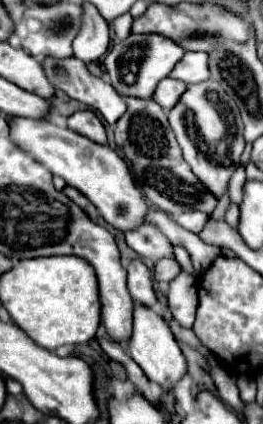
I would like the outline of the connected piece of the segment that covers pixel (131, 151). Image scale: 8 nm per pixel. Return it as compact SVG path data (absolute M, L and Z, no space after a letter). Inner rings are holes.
M123 97L127 111L115 125L115 143L123 149L127 161L133 167L135 181L143 189L145 197L169 215L179 215L185 211L203 211L211 215L217 207L217 197L197 181L189 165L181 155L181 147L175 141L173 129L167 115L155 101L141 101L139 97Z

